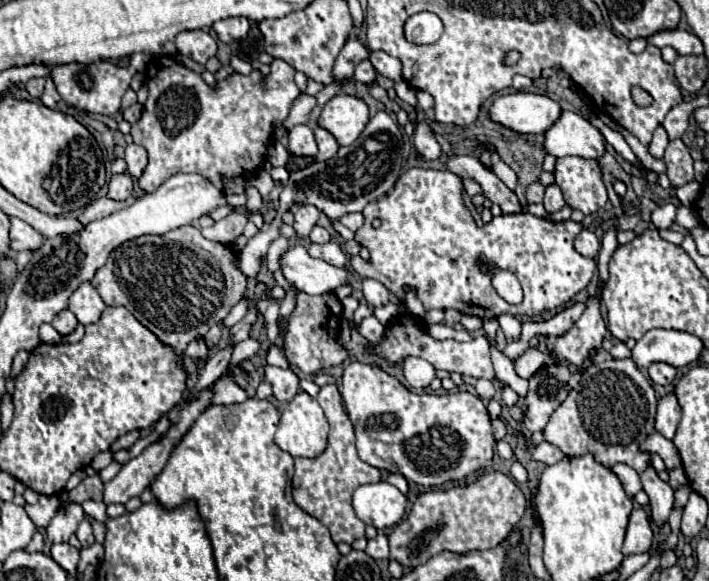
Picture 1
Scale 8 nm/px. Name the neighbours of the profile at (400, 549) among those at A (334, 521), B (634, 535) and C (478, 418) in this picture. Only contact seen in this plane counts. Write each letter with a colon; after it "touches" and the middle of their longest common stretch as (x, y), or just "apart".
A: apart
B: apart
C: touches (434, 489)

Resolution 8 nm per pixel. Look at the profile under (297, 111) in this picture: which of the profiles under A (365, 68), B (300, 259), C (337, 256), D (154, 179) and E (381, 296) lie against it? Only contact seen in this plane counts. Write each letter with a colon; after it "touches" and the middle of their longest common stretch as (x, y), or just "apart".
A: apart
B: apart
C: apart
D: touches (291, 105)
E: apart

